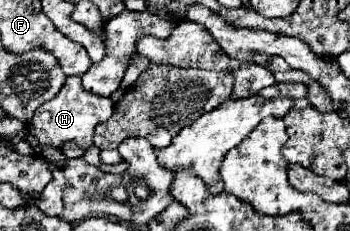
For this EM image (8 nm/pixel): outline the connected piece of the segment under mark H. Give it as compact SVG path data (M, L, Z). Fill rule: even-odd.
M68 76L62 90L50 102L44 102L36 110L32 122L28 124L28 132L40 144L50 144L50 146L60 148L64 142L74 142L80 148L90 148L94 142L92 140L94 128L100 122L106 122L112 116L112 112L114 112L114 106L112 106L110 98L102 98L102 96L96 96L92 92L86 92L82 88L80 76Z

